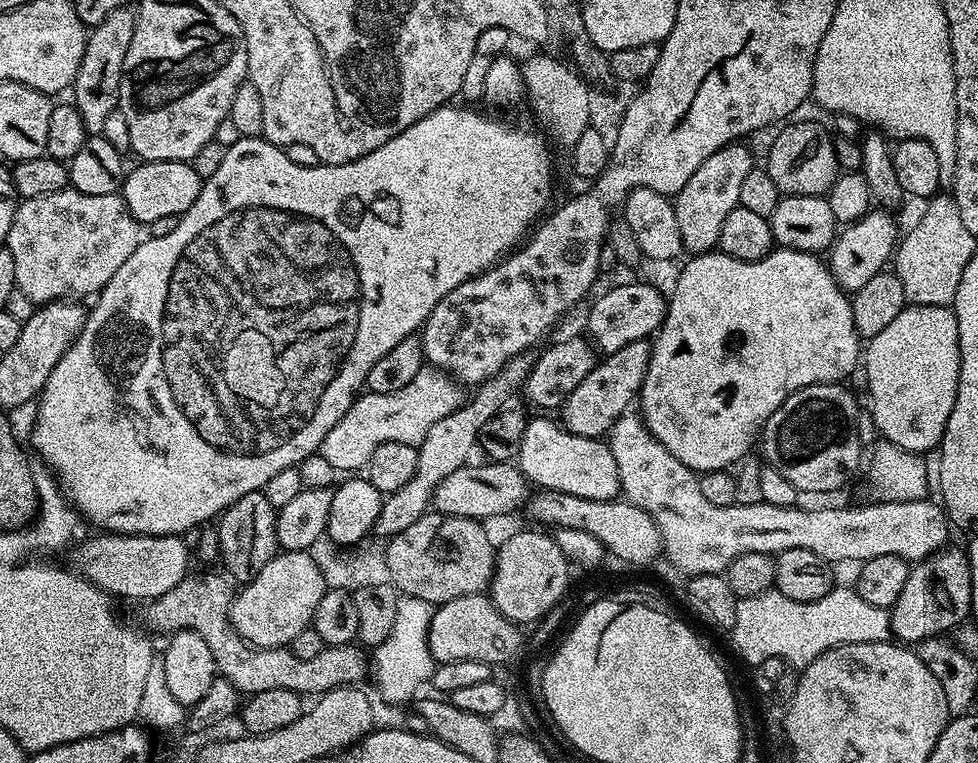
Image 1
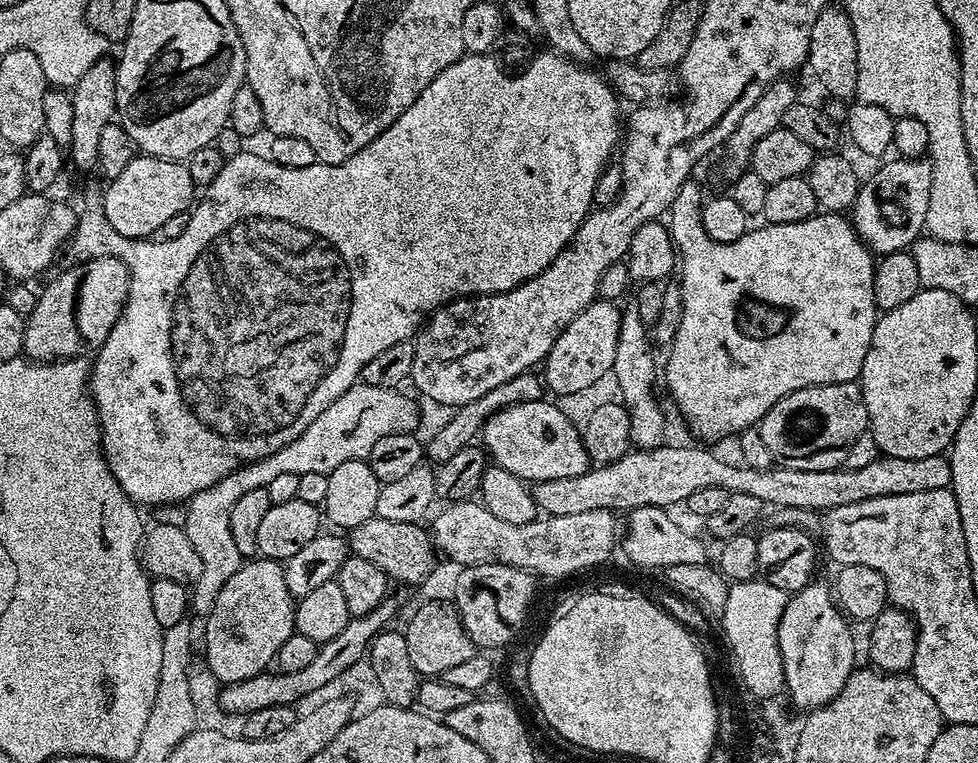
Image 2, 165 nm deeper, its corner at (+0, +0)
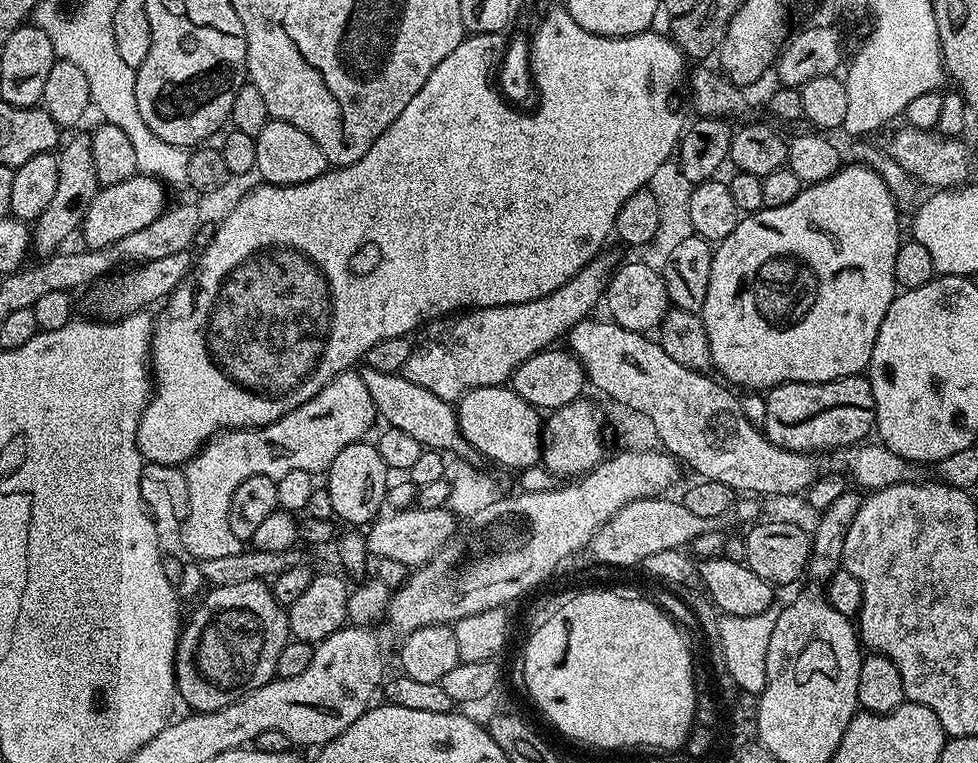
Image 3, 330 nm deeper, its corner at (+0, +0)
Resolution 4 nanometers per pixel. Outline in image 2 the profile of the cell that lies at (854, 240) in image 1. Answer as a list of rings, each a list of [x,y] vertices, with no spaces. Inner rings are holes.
[[[892,158],[860,185],[860,193],[850,209],[852,227],[877,257],[911,249],[925,231],[926,209],[930,206],[931,159]]]

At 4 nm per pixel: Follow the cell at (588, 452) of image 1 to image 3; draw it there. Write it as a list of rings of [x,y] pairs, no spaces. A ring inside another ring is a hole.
[[[486,386],[466,393],[455,405],[458,426],[476,454],[501,464],[504,468],[521,470],[539,465],[542,460],[542,416],[527,404],[511,386]]]

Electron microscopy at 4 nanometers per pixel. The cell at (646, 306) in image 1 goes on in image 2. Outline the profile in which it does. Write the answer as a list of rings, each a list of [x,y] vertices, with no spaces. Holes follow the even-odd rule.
[[[597,298],[592,301],[562,334],[558,342],[549,350],[547,358],[542,361],[543,387],[556,396],[576,396],[587,388],[592,388],[605,375],[611,373],[614,366],[614,354],[618,350],[621,309],[611,300]]]

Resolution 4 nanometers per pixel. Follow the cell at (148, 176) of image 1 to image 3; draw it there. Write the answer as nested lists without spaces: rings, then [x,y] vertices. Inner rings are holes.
[[[143,174],[126,178],[126,182],[118,182],[114,186],[101,187],[84,210],[83,243],[90,248],[110,246],[118,242],[118,238],[126,238],[126,234],[134,234],[134,230],[150,226],[150,222],[154,222],[154,218],[161,216],[165,210],[164,191],[166,188],[161,181]]]

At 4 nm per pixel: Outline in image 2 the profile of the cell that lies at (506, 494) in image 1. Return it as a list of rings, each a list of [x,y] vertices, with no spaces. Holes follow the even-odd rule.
[[[670,444],[629,450],[620,460],[589,467],[587,472],[574,474],[574,478],[539,481],[531,489],[537,509],[544,516],[583,514],[589,510],[627,514],[642,506],[668,510],[673,507],[671,504],[683,505],[690,494],[706,490],[706,486],[718,486],[729,493],[751,494],[766,506],[772,507],[773,504],[776,510],[793,508],[823,514],[831,508],[850,506],[850,502],[862,502],[866,498],[886,494],[923,494],[925,490],[952,486],[950,462],[944,454],[930,458],[894,458],[880,454],[876,461],[858,469],[841,466],[834,470],[794,470],[773,466],[754,470],[745,468],[740,462],[731,464],[704,448],[679,448]]]

